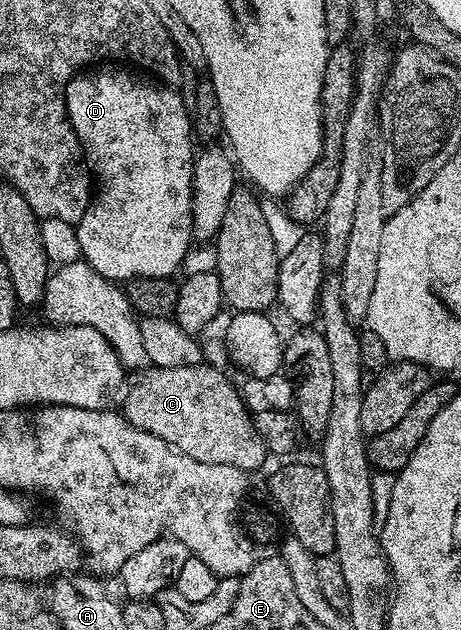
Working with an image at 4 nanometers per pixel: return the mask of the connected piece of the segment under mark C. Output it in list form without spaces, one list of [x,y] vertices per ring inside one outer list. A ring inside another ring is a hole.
[[[206,363],[183,368],[144,367],[134,373],[135,381],[123,400],[121,415],[135,428],[161,438],[197,462],[233,466],[251,474],[263,462],[265,447],[255,432],[252,413],[240,389],[234,388]]]

